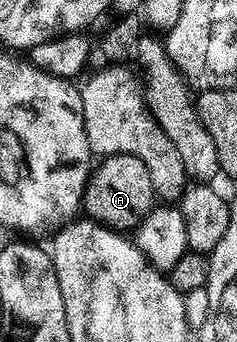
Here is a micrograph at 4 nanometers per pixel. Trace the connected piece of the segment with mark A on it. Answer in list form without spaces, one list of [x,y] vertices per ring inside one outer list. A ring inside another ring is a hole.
[[[109,154],[101,162],[104,163],[97,170],[95,167],[88,179],[88,186],[84,189],[83,209],[95,221],[103,222],[117,232],[135,231],[158,202],[150,172],[146,164],[138,160],[138,156],[129,154]]]

